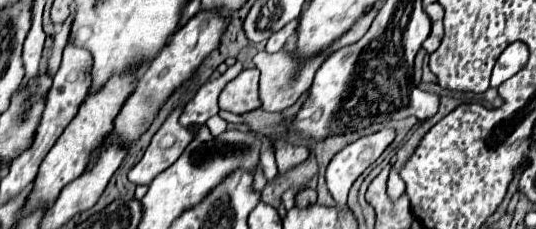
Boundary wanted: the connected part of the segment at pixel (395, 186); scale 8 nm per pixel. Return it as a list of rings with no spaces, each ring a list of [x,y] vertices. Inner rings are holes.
[[[394,155],[390,160],[390,165],[392,166],[387,179],[387,194],[392,201],[397,200],[405,192],[405,183],[399,178],[399,172],[393,167],[395,162],[396,156]]]

